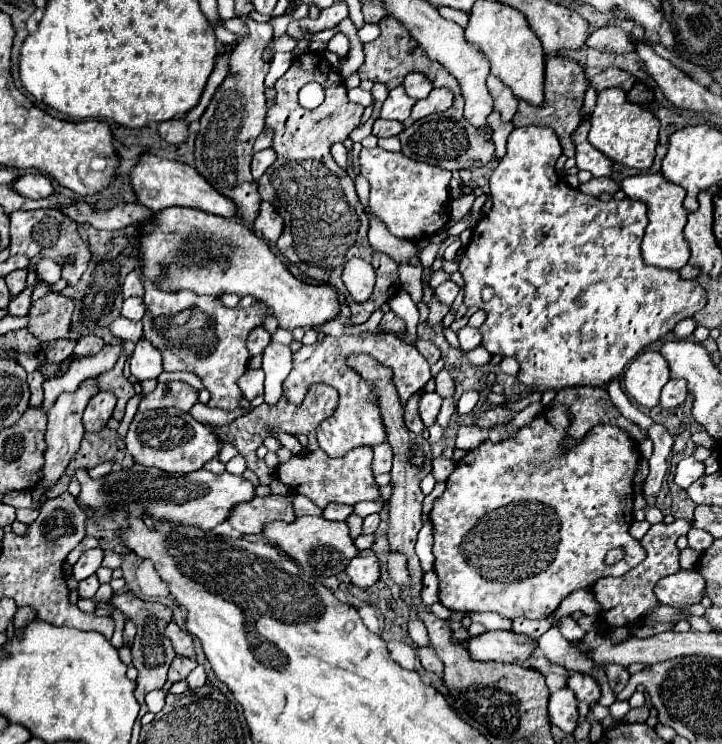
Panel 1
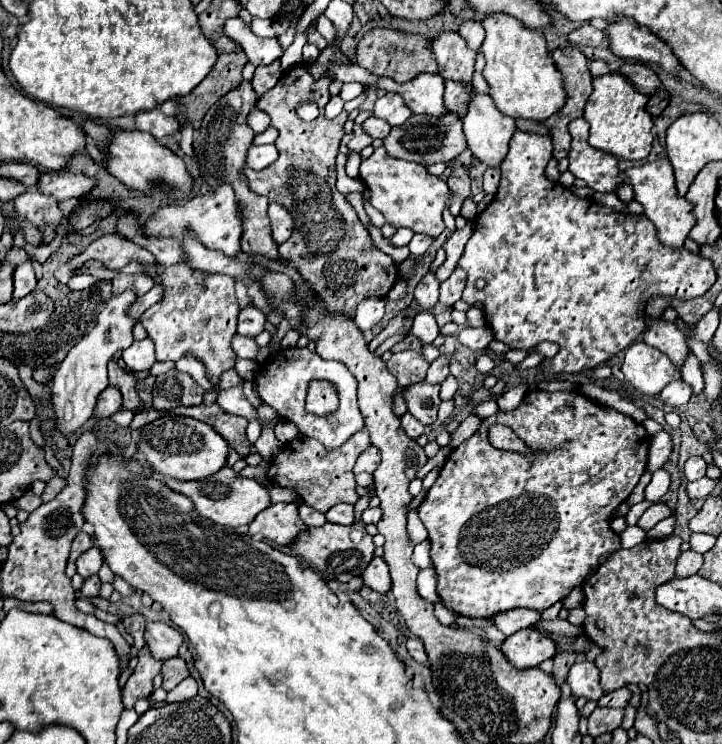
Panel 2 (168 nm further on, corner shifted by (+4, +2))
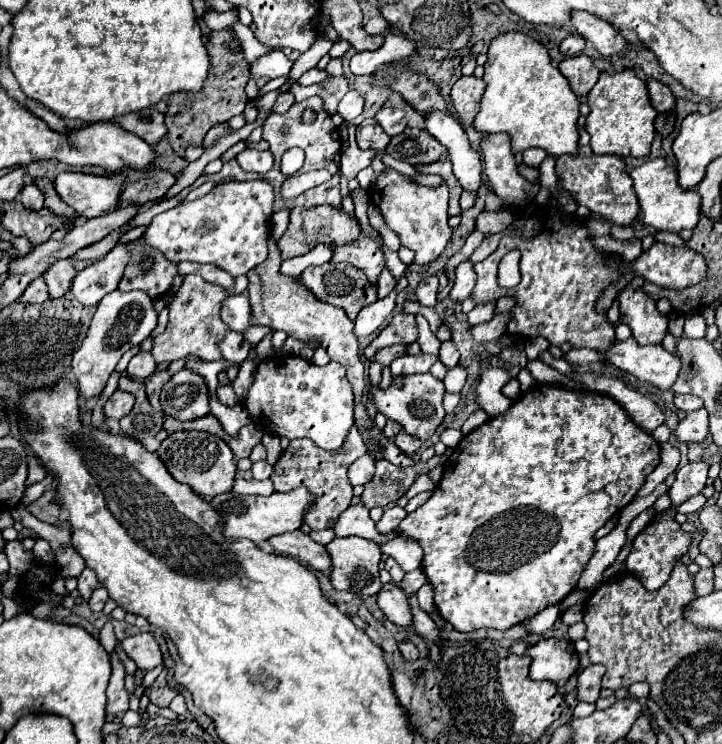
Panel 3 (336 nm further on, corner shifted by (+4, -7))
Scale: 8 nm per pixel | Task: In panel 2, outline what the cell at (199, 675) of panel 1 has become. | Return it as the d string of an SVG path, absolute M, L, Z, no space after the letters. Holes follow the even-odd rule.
M187 677L187 679L183 679L175 689L171 689L171 691L167 693L167 703L189 701L189 699L193 699L195 695L197 695L197 683L195 683L195 679Z

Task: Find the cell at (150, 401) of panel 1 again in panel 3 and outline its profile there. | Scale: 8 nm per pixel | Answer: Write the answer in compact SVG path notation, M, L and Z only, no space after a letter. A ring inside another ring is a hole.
M181 370L161 390L163 412L177 420L195 420L209 414L209 394L201 376Z

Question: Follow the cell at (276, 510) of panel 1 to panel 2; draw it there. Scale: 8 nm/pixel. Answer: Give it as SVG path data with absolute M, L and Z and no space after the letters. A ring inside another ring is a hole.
M289 503L271 505L267 511L261 511L249 525L251 535L261 535L267 541L273 541L283 547L295 543L299 533L305 529L307 525L299 519L297 505L289 505Z

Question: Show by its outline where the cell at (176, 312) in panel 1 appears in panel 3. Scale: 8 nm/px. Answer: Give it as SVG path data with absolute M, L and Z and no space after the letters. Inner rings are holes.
M187 274L183 278L181 288L177 290L175 298L169 304L169 322L167 328L153 336L153 358L157 364L163 362L173 362L179 360L187 354L197 354L203 360L223 360L223 356L219 356L219 340L223 340L223 336L227 334L227 326L221 320L221 306L223 306L223 298L227 298L229 292L215 286L215 284L207 284L201 276L197 274Z

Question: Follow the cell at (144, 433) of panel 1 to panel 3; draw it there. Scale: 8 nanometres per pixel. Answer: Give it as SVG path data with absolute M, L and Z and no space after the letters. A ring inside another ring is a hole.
M187 430L173 432L161 442L155 454L161 458L161 462L177 482L191 486L207 502L213 496L231 490L233 486L235 472L237 472L235 458L231 448L219 436L213 436L207 432L187 432Z

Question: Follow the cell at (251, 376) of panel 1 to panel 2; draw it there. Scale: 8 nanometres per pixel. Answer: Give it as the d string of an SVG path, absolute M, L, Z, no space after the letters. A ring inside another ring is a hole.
M229 369L229 371L225 371L225 373L221 375L219 387L221 387L221 389L229 389L229 387L239 385L239 383L243 383L243 379L237 375L237 371L235 371L235 369Z

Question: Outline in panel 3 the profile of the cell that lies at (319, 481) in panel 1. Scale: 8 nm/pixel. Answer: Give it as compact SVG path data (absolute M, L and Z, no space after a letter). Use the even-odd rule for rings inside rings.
M357 426L351 428L345 444L335 452L321 450L307 438L291 440L289 448L281 454L281 458L273 466L271 482L275 486L275 492L291 492L299 486L305 486L311 492L311 496L315 496L315 502L311 504L311 508L305 514L305 522L313 530L323 530L323 528L329 528L329 522L337 520L341 516L341 512L345 512L351 506L353 492L351 492L351 484L347 480L347 470L363 454L367 454L367 448L365 448L365 442L363 442Z

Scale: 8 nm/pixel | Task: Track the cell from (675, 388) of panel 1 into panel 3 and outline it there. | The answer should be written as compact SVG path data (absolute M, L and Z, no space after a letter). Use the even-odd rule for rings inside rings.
M675 394L673 404L681 412L693 412L693 410L699 410L703 406L699 396L693 396L693 394Z

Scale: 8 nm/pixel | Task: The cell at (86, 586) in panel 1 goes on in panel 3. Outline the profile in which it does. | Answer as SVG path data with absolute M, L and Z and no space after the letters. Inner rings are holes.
M99 586L99 588L91 594L91 598L89 598L89 608L91 608L93 612L101 612L103 606L105 606L105 600L107 600L107 588Z

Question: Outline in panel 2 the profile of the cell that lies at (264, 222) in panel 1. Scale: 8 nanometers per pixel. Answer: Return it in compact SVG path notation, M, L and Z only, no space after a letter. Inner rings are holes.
M271 203L269 205L269 219L271 219L271 231L273 231L273 239L277 245L285 243L295 227L293 215L279 203Z

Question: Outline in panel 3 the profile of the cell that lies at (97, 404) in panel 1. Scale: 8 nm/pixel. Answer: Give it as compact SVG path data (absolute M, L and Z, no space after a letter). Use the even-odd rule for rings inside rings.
M115 390L113 396L105 402L105 416L107 418L115 418L115 420L121 420L123 416L127 416L131 412L133 402L135 402L135 398L129 392Z

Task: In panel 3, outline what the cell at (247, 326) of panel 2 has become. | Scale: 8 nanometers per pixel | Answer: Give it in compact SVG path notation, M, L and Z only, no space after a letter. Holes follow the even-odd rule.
M237 294L237 296L229 296L223 302L223 310L221 310L221 318L223 322L235 330L235 332L245 332L251 326L251 304L247 294Z

